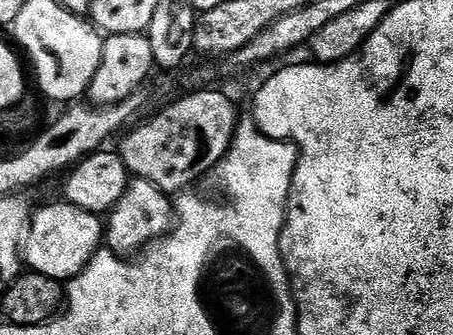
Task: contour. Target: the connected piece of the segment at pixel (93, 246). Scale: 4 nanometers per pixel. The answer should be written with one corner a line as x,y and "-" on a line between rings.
65,199
58,200
40,209
38,206
32,212
31,226
23,242
21,257
30,272
66,283
83,272
100,252
105,241
105,221
100,214
81,211
81,207

